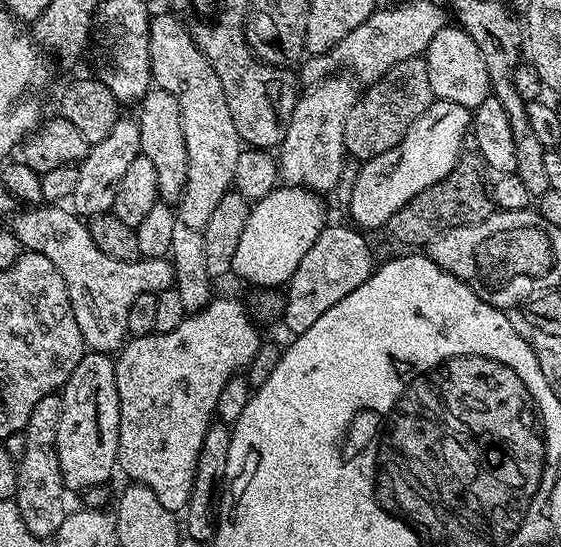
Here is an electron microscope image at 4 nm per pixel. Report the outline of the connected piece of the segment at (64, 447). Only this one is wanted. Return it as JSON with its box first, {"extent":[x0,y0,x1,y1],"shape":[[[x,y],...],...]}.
{"extent":[56,352,120,491],"shape":[[[85,352],[64,384],[60,402],[62,411],[58,419],[56,450],[65,490],[83,491],[111,482],[112,472],[115,474],[118,469],[116,456],[120,430],[115,360],[106,353]]]}

